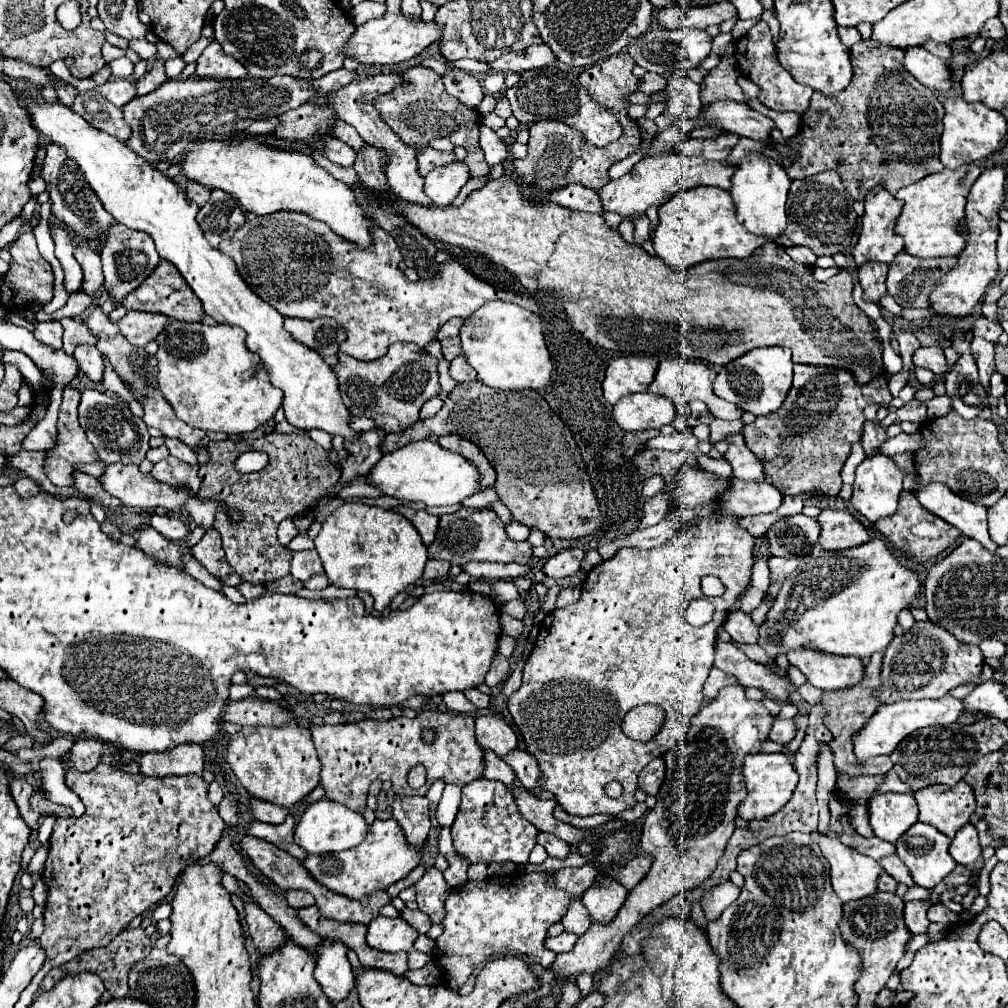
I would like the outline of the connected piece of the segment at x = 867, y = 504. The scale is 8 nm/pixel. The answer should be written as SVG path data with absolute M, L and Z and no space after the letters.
M867 457L855 469L851 505L871 523L881 517L893 515L897 511L899 493L903 489L901 481L903 473L895 465L895 461L891 461L891 457Z

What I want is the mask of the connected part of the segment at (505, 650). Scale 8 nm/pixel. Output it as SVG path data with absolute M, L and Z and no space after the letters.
M501 635L499 641L497 641L497 651L503 653L505 657L511 657L513 649L515 649L515 639L513 637L507 637L507 635Z

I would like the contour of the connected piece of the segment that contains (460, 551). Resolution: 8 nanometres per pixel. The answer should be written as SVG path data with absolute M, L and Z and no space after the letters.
M461 509L451 515L443 515L439 521L437 537L427 545L429 557L445 559L451 565L465 565L469 561L491 561L491 563L519 563L527 565L531 559L531 543L511 541L505 533L505 525L489 509Z

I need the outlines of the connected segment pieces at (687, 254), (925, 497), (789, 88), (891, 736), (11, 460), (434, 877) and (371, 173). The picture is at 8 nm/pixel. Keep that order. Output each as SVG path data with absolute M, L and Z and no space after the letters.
M695 187L695 189L683 191L679 195L671 197L663 207L659 207L659 221L661 221L661 225L657 227L657 231L651 239L653 249L667 265L671 265L675 269L689 269L689 267L693 267L701 261L707 261L707 259L721 259L721 257L743 259L743 257L749 257L755 249L759 249L767 241L779 243L783 247L791 245L791 241L785 235L767 239L767 237L755 237L755 233L747 233L747 229L743 229L743 223L739 223L737 217L735 217L733 197L729 195L729 191L717 189L717 187Z
M917 479L915 495L927 511L955 525L965 537L977 539L991 553L997 553L999 545L991 541L989 531L987 531L987 517L985 517L987 509L985 507L961 499L959 495L949 491L947 485L941 485L941 483L919 485L919 479Z
M763 21L757 23L755 27L751 27L751 29L747 31L745 37L741 37L741 39L737 41L737 45L735 45L735 59L737 59L737 65L739 65L741 73L761 87L759 101L761 101L763 105L767 105L769 109L781 111L781 113L783 113L783 111L795 111L795 113L799 113L799 115L805 113L805 109L809 107L809 87L797 83L797 81L791 77L791 73L787 73L787 71L779 65L767 23L763 23Z
M945 695L937 701L933 699L921 699L921 701L897 701L893 705L881 705L875 715L869 717L867 725L853 737L853 751L859 763L867 761L873 755L891 755L899 741L913 731L929 725L949 725L953 721L959 721L963 717L963 701L953 699L951 695Z
M21 449L17 455L7 457L5 467L15 467L19 471L23 471L27 477L31 477L43 491L47 491L52 495L64 497L83 497L87 501L91 501L89 497L85 497L83 493L79 493L74 488L56 488L51 485L51 481L47 479L47 475L43 473L43 465L47 459L47 451L25 451Z
M429 865L423 879L415 883L417 891L417 905L423 913L431 917L433 923L441 923L445 917L445 899L451 887L443 879L441 871L435 869L435 865Z
M363 145L359 149L353 169L359 175L359 183L373 191L389 191L385 173L383 173L383 149L373 149L373 145Z

